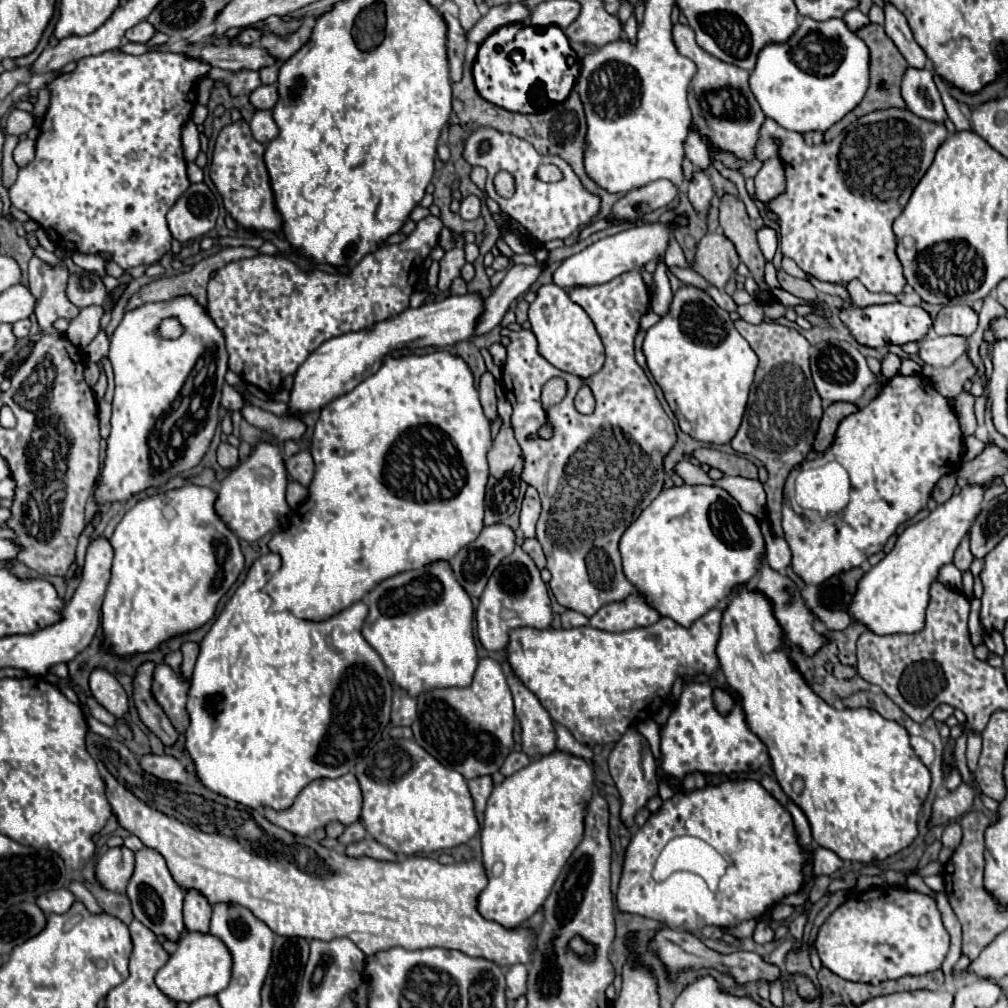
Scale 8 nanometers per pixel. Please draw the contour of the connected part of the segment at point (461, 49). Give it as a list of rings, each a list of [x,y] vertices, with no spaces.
[[[443,12],[441,16],[447,24],[447,58],[449,58],[449,66],[451,66],[451,80],[457,82],[463,72],[463,60],[465,60],[465,48],[467,48],[465,30],[461,28],[461,24],[455,16],[451,16],[447,12]]]

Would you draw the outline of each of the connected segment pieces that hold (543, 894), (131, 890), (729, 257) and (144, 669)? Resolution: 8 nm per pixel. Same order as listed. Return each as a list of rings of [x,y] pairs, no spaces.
[[[551,752],[539,760],[533,760],[527,768],[515,772],[493,788],[481,828],[483,868],[489,884],[477,898],[477,910],[485,920],[497,922],[507,930],[515,930],[521,928],[543,906],[555,880],[559,878],[561,868],[583,838],[583,816],[591,798],[591,782],[593,766],[583,758],[567,752]]]
[[[141,848],[135,852],[135,872],[127,884],[127,898],[131,900],[133,916],[145,924],[153,934],[165,936],[171,942],[179,942],[185,924],[183,924],[183,898],[185,892],[175,884],[171,878],[165,860],[159,856],[159,852]]]
[[[711,232],[699,240],[693,270],[701,274],[711,286],[723,290],[731,274],[735,274],[737,266],[739,256],[735,252],[735,246],[723,234]]]
[[[147,662],[139,668],[139,676],[133,680],[135,686],[135,706],[139,712],[139,718],[149,726],[153,734],[161,738],[163,744],[171,746],[177,740],[177,730],[173,728],[171,720],[163,712],[163,708],[157,704],[153,690],[151,690],[151,678],[153,678],[153,664]]]

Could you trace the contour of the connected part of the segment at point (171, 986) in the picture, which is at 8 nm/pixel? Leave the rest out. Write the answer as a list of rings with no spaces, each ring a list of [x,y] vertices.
[[[187,932],[179,942],[177,952],[155,974],[155,984],[173,1002],[195,1002],[203,996],[215,996],[217,992],[225,990],[229,978],[231,978],[231,954],[225,948],[225,944],[211,934],[199,936],[199,932]]]

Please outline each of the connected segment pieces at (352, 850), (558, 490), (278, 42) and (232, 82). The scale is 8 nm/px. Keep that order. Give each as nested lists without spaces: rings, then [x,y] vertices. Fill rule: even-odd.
[[[367,836],[367,840],[361,840],[359,844],[349,844],[345,848],[345,854],[347,856],[369,856],[375,860],[385,860],[385,862],[397,862],[397,854],[393,854],[387,846],[379,844],[371,836]]]
[[[629,270],[623,276],[617,276],[615,280],[595,288],[573,288],[569,296],[575,304],[579,304],[589,314],[595,328],[599,328],[599,336],[605,346],[603,368],[585,380],[595,396],[595,412],[589,416],[577,412],[577,408],[573,406],[573,396],[577,394],[583,380],[555,368],[543,356],[539,356],[537,340],[531,330],[511,332],[503,328],[503,334],[511,338],[511,344],[507,346],[507,362],[502,367],[502,383],[507,391],[506,398],[513,406],[511,424],[515,428],[515,438],[519,440],[519,446],[523,448],[525,454],[523,480],[539,492],[543,504],[543,512],[537,522],[537,540],[543,546],[547,568],[551,570],[549,586],[561,606],[591,618],[605,604],[623,602],[633,592],[633,586],[629,584],[629,580],[621,570],[621,556],[617,544],[625,528],[661,492],[665,482],[663,456],[673,448],[677,436],[675,436],[673,422],[669,420],[669,416],[665,414],[665,410],[661,408],[655,396],[655,388],[651,386],[645,370],[635,360],[635,336],[639,332],[639,320],[643,314],[647,314],[651,302],[651,290],[645,284],[641,272]],[[553,376],[561,376],[563,380],[567,380],[567,396],[559,404],[555,404],[549,410],[549,414],[545,414],[541,408],[541,388]],[[545,420],[549,420],[555,428],[553,438],[529,440],[529,434],[537,432]]]
[[[307,22],[299,28],[299,32],[295,32],[293,36],[289,36],[287,40],[283,38],[277,38],[273,34],[267,34],[267,36],[261,36],[261,46],[267,48],[275,60],[289,60],[299,48],[303,48],[307,44],[307,40],[311,38],[311,32],[313,32],[313,22]]]
[[[213,68],[209,78],[227,82],[233,96],[251,94],[255,88],[261,86],[261,80],[259,80],[259,74],[257,72],[237,72],[237,74],[233,74],[233,72],[223,72],[221,68]]]

